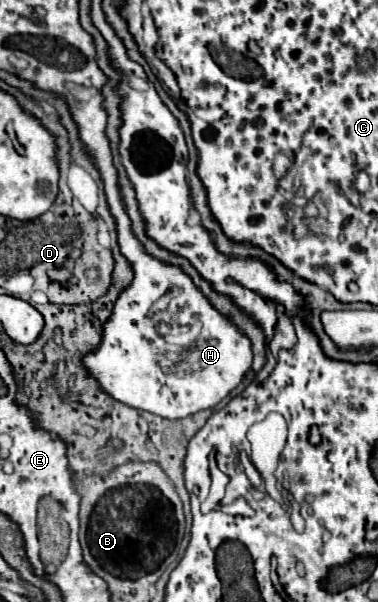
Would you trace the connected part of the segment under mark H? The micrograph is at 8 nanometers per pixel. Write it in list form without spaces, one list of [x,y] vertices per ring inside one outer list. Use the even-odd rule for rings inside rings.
[[[158,259],[158,297],[164,297],[172,287],[180,287],[182,291],[164,309],[156,309],[158,301],[142,301],[142,297],[118,297],[114,313],[104,325],[102,343],[94,353],[84,357],[84,365],[100,381],[100,387],[114,399],[166,419],[182,419],[218,405],[234,387],[240,385],[242,377],[252,365],[252,343],[226,315],[212,307],[208,297],[202,295],[202,291],[178,265],[162,263]]]

